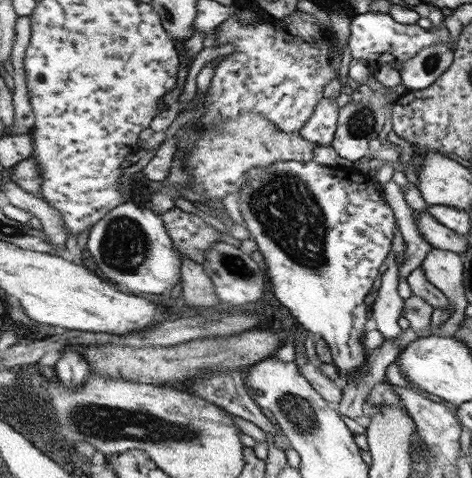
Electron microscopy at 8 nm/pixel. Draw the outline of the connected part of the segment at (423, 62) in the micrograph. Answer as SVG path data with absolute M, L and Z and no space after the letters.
M450 43L421 50L398 70L403 86L409 91L420 91L433 85L448 70L453 59Z

